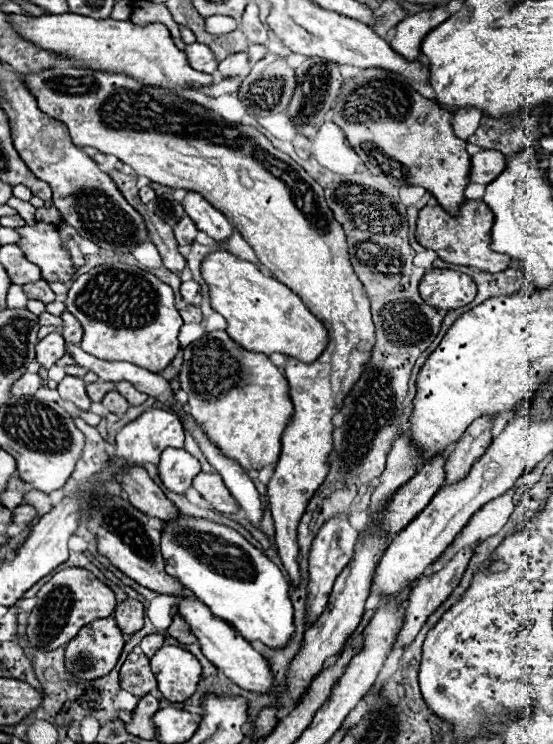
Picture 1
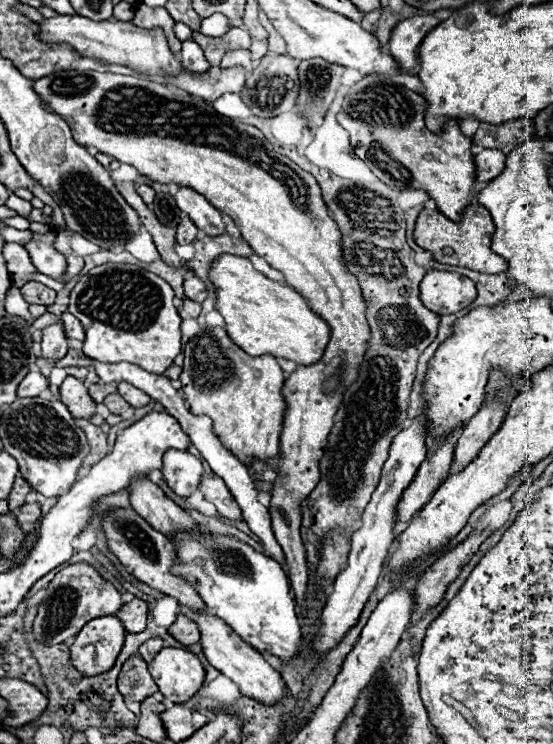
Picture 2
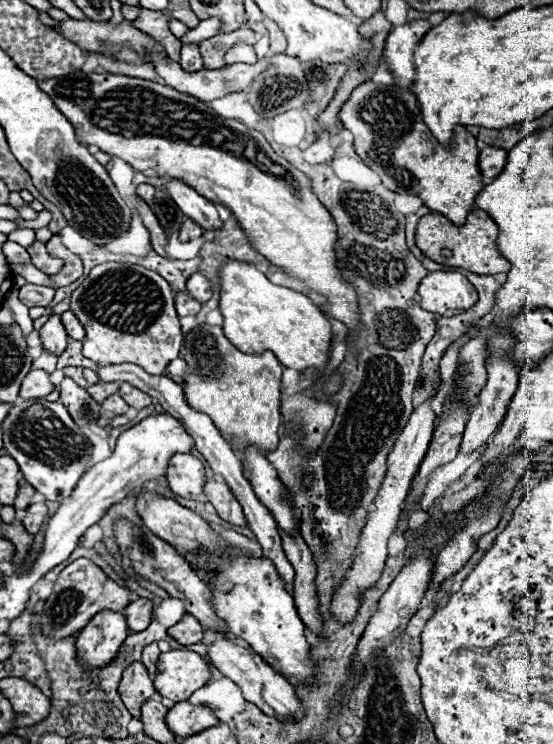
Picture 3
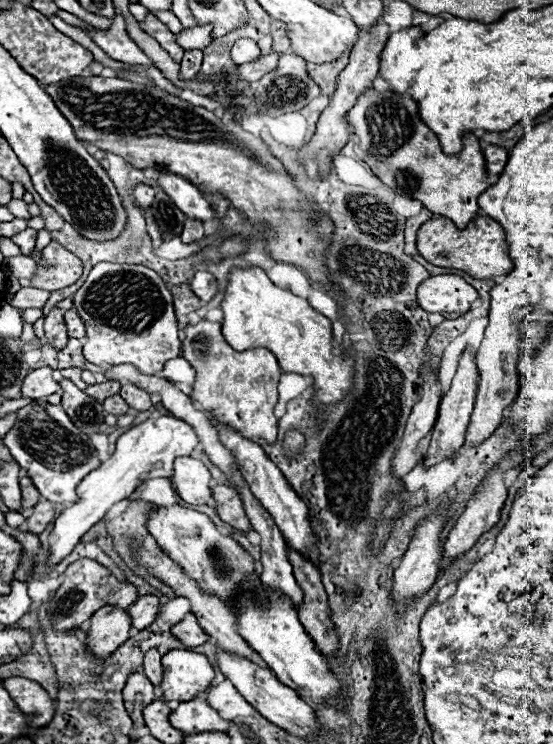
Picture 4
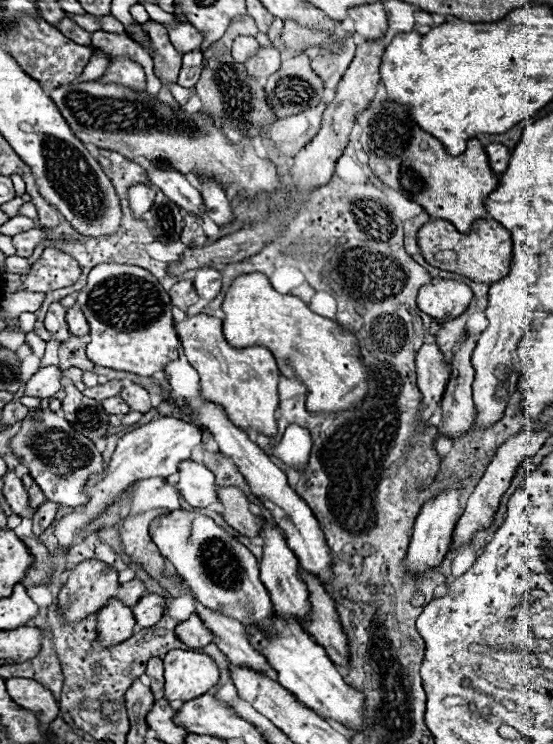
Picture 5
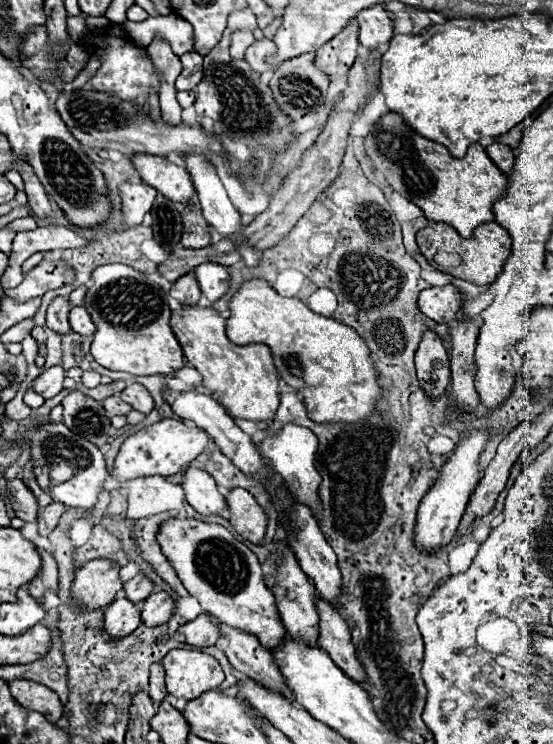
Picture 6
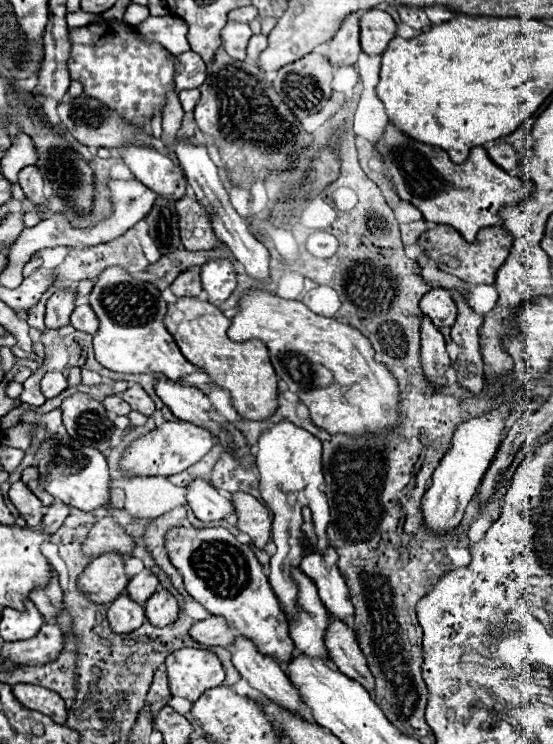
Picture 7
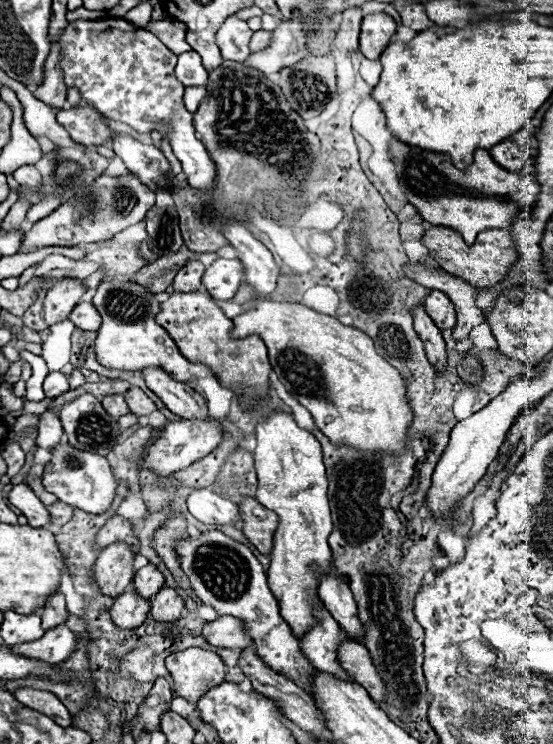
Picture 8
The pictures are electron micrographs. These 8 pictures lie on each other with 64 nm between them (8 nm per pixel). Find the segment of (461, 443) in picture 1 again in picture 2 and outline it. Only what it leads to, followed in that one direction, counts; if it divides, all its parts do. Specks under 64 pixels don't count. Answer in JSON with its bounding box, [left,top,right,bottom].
[454,398,506,470]

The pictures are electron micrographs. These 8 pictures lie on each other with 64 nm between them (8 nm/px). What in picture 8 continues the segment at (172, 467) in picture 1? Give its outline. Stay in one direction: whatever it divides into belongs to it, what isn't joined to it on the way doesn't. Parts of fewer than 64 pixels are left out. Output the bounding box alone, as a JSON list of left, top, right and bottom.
[188,488,240,524]

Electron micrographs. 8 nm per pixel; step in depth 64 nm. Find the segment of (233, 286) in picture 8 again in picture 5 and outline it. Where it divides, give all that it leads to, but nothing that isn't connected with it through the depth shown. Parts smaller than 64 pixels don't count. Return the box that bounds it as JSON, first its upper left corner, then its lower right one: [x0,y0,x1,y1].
[194,266,222,300]

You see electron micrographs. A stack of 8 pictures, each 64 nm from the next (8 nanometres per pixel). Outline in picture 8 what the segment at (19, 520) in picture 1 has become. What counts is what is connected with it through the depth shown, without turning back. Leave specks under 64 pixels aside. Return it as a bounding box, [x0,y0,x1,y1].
[48,502,74,526]

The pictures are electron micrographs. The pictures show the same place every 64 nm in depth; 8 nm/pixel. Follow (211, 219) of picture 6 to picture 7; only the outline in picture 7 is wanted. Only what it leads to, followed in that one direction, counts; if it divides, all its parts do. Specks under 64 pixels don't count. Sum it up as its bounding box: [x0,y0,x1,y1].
[176,142,270,282]

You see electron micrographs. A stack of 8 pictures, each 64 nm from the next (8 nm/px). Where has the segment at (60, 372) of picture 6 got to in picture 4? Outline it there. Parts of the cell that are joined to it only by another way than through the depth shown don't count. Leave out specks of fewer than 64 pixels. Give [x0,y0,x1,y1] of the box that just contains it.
[22,366,60,400]

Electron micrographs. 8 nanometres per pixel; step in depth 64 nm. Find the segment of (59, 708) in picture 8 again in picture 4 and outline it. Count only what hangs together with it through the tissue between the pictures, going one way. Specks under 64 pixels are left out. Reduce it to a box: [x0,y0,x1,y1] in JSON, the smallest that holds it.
[2,678,54,728]

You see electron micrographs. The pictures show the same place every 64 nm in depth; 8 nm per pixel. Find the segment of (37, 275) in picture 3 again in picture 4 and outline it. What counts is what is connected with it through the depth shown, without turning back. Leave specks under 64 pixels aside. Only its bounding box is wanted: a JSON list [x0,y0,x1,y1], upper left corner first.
[6,256,36,280]

